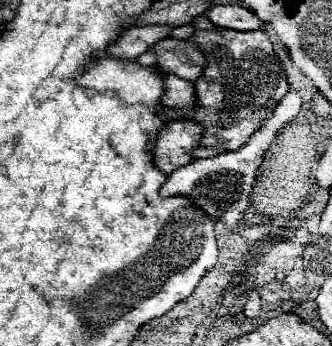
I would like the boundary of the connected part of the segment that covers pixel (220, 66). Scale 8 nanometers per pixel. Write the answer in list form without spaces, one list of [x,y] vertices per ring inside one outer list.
[[[205,15],[193,21],[201,27],[193,33],[189,43],[197,43],[207,55],[207,67],[203,77],[195,81],[197,107],[187,119],[205,127],[201,139],[203,147],[215,147],[221,143],[227,151],[239,149],[247,139],[263,125],[271,115],[275,103],[289,91],[287,75],[279,57],[273,53],[273,45],[265,29],[259,31],[235,31],[215,27]]]

